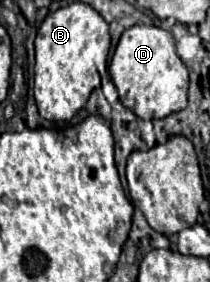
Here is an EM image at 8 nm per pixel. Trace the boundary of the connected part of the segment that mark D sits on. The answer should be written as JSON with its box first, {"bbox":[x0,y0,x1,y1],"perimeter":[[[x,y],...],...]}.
{"bbox":[108,24,188,120],"perimeter":[[[146,24],[126,28],[114,50],[108,72],[120,94],[120,102],[142,120],[166,118],[188,104],[188,68],[178,56],[168,30]]]}

